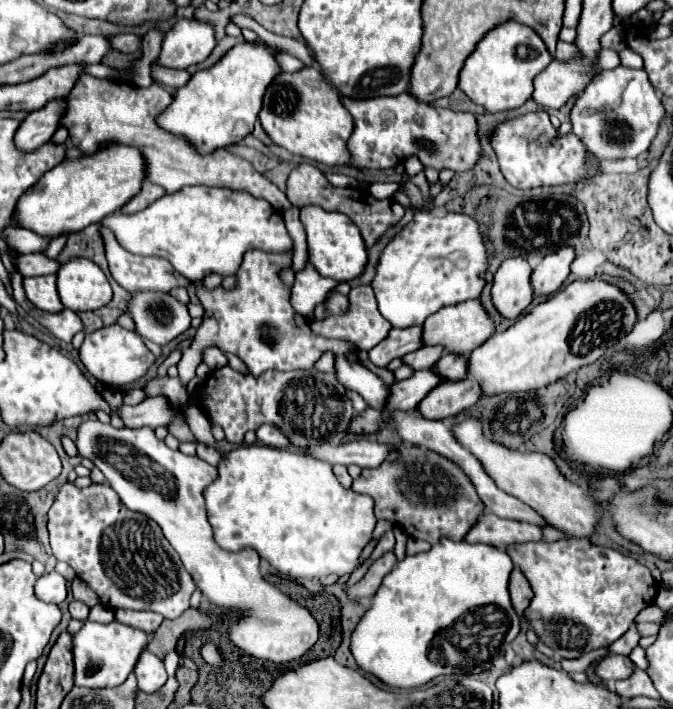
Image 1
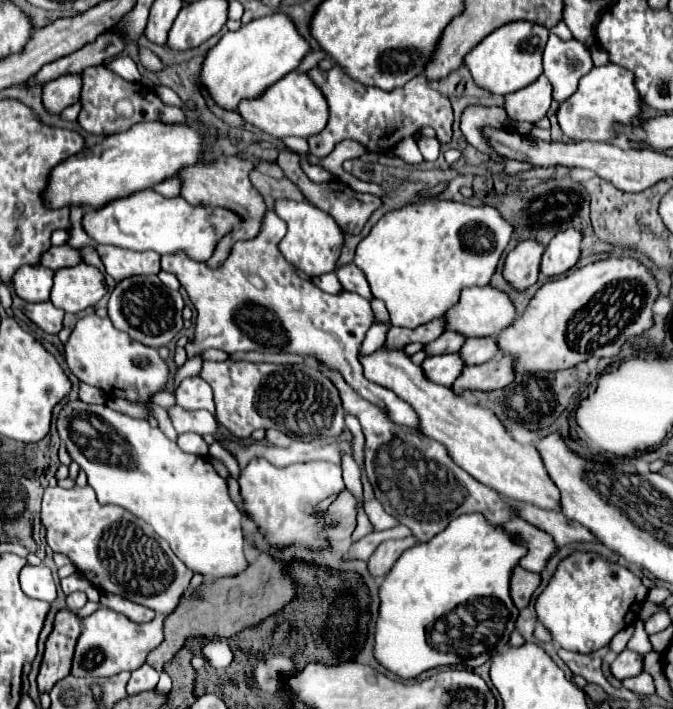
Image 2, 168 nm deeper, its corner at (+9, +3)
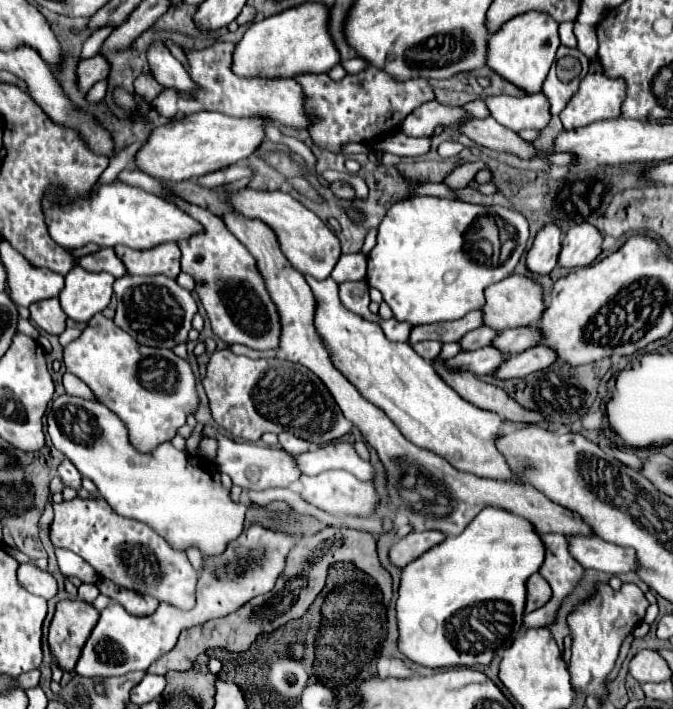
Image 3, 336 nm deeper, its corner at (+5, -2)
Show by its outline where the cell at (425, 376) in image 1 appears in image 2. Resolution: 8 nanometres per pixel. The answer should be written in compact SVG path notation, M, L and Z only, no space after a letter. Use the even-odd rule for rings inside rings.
M449 353L449 355L433 355L429 359L423 361L423 371L425 375L439 383L439 385L447 385L451 387L455 383L455 379L459 377L459 373L463 371L465 363L459 357L459 353Z

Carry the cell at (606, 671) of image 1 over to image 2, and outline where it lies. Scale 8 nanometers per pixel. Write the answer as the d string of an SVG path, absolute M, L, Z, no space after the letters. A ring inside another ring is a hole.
M625 649L617 655L617 659L611 663L611 673L617 679L629 679L639 673L643 673L643 655L635 653L631 649Z

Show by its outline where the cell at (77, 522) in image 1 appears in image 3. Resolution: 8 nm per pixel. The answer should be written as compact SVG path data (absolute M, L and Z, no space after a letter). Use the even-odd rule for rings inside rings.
M77 496L69 502L53 502L53 512L55 516L49 538L55 548L67 548L79 554L101 578L115 582L119 588L151 596L181 610L195 606L197 572L189 564L185 552L173 550L147 524L117 516L101 496Z

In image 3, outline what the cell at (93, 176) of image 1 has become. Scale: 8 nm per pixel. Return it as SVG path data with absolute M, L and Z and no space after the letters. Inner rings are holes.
M197 112L183 116L179 120L171 120L165 126L153 128L149 138L135 154L135 168L151 178L183 182L189 178L203 176L207 172L215 172L237 164L251 156L259 144L263 142L263 126L261 118L231 118L221 112Z

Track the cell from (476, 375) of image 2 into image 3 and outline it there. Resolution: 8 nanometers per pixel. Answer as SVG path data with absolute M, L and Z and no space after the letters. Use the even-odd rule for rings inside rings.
M533 346L521 354L509 356L495 372L493 376L499 380L511 380L511 378L525 378L527 374L533 374L537 370L543 370L545 366L551 366L555 362L555 352L547 350L545 346Z

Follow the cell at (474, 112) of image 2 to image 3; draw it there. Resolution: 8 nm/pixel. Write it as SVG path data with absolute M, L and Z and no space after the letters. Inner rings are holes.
M437 100L427 102L419 108L415 108L401 124L401 130L407 136L431 136L433 130L437 126L443 126L445 122L453 122L453 124L463 124L465 120L469 120L469 112L465 112L463 108L445 108L441 106Z

